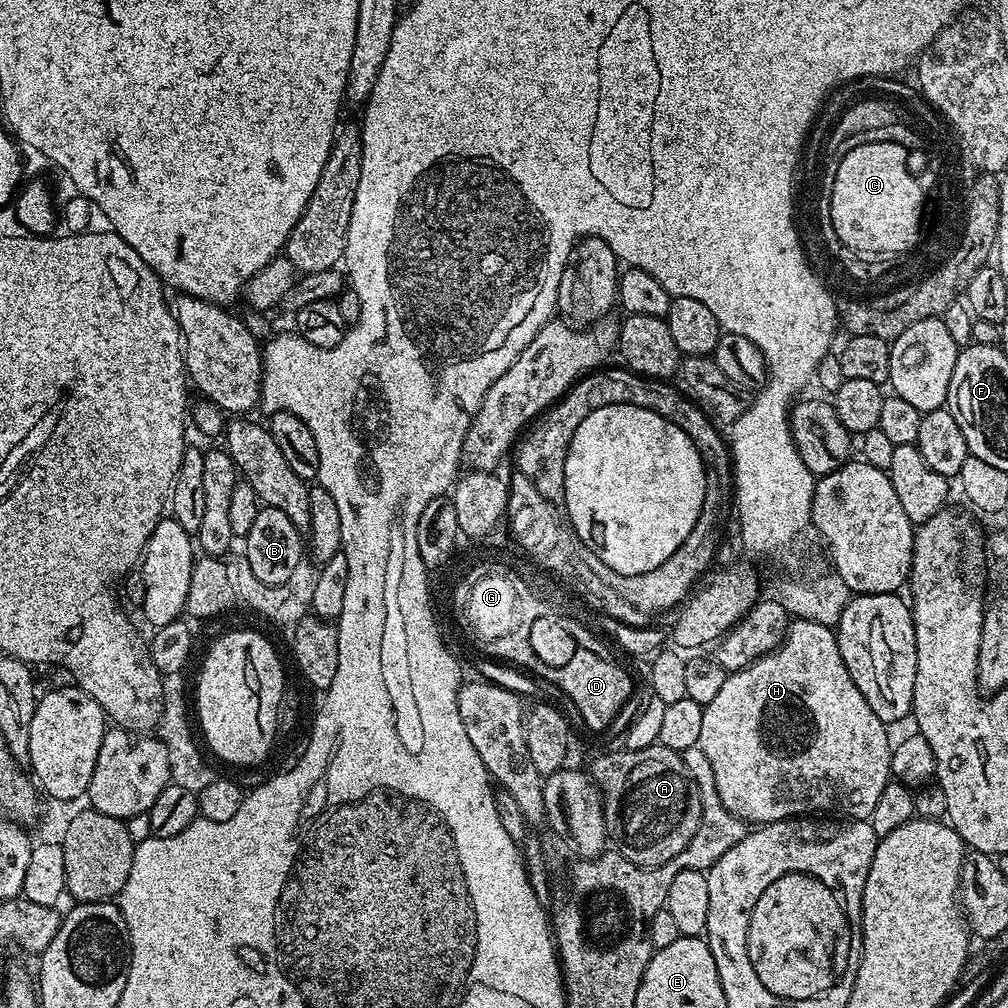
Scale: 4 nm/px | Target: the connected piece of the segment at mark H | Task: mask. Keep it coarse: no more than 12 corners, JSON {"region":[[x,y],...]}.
{"region":[[793,619],[704,705],[749,825],[868,820],[884,721],[835,631]]}

